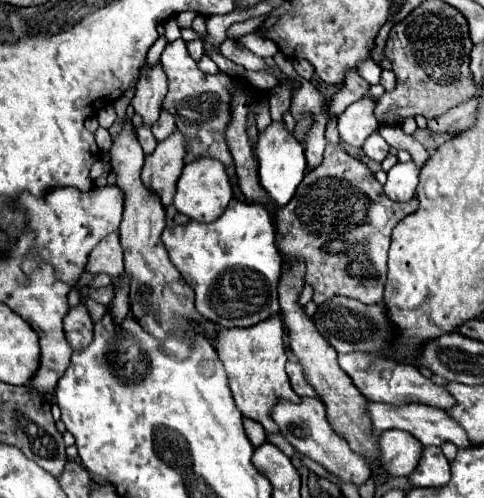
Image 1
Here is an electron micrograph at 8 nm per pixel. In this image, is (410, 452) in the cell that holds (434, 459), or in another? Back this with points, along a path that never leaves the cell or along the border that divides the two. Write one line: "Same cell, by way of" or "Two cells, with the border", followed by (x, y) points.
Two cells, with the border (407, 477), (416, 469), (416, 466), (418, 466), (420, 456), (423, 452), (423, 447)

